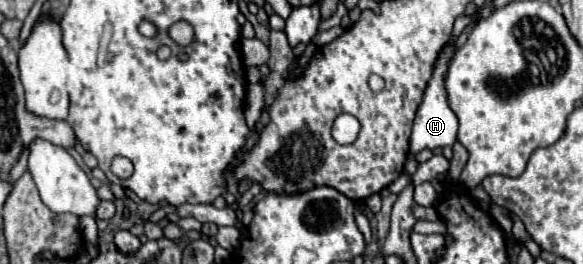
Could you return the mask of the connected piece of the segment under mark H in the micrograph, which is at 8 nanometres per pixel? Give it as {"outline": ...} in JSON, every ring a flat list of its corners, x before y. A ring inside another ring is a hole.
{"outline":[[455,40,445,44,439,58,437,58,437,64,435,64,435,72,425,88,425,96,423,96,423,102,415,114,415,122,413,122,413,134,411,134,411,152,417,154,425,148,443,148,446,146,453,146,455,140,457,140,457,128,459,128,459,120,457,120,457,114,451,110,449,106,449,98,447,98,447,90,445,90,445,76,447,76,447,70,449,70,449,64,453,60,457,52,457,46,455,46]]}

